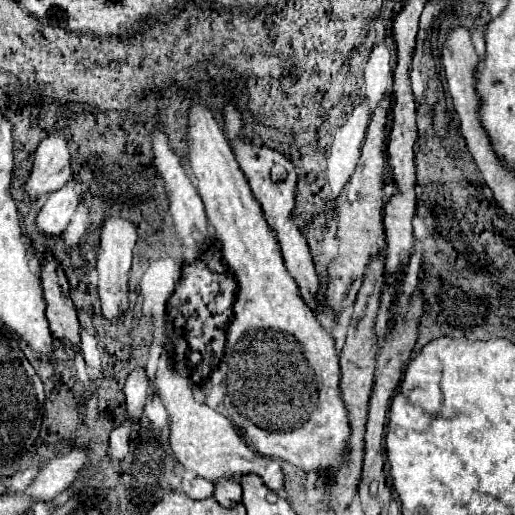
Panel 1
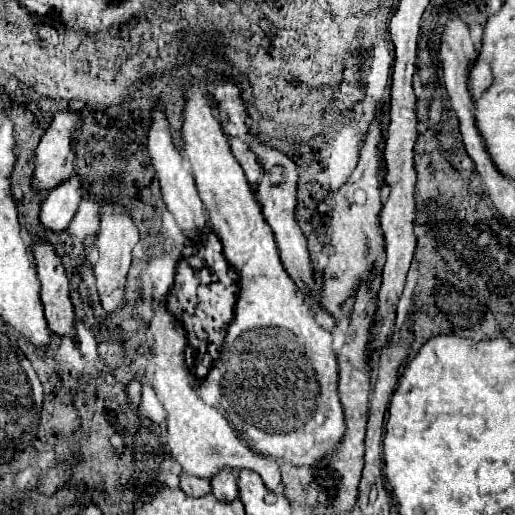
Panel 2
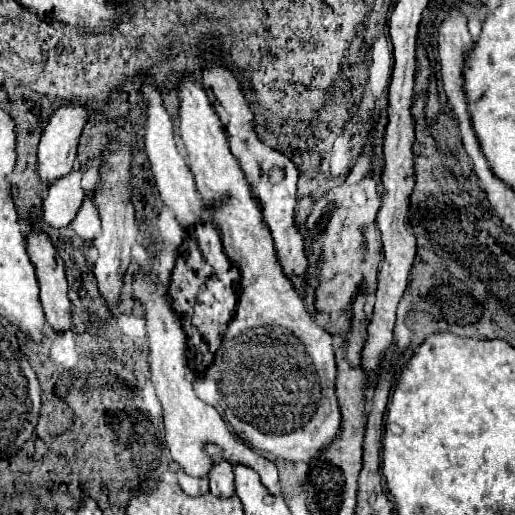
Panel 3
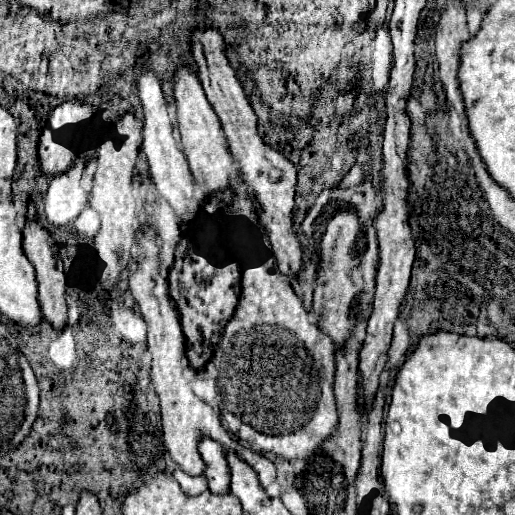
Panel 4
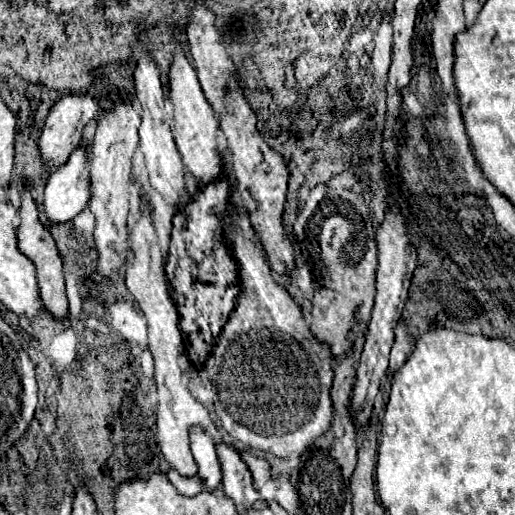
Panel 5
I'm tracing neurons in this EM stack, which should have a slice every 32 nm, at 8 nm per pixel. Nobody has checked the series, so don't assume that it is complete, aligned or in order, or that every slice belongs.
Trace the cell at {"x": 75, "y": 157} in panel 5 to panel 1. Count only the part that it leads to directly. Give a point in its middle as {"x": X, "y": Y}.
{"x": 53, "y": 218}

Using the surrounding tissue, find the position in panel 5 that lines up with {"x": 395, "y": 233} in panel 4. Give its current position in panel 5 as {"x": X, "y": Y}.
{"x": 396, "y": 235}

